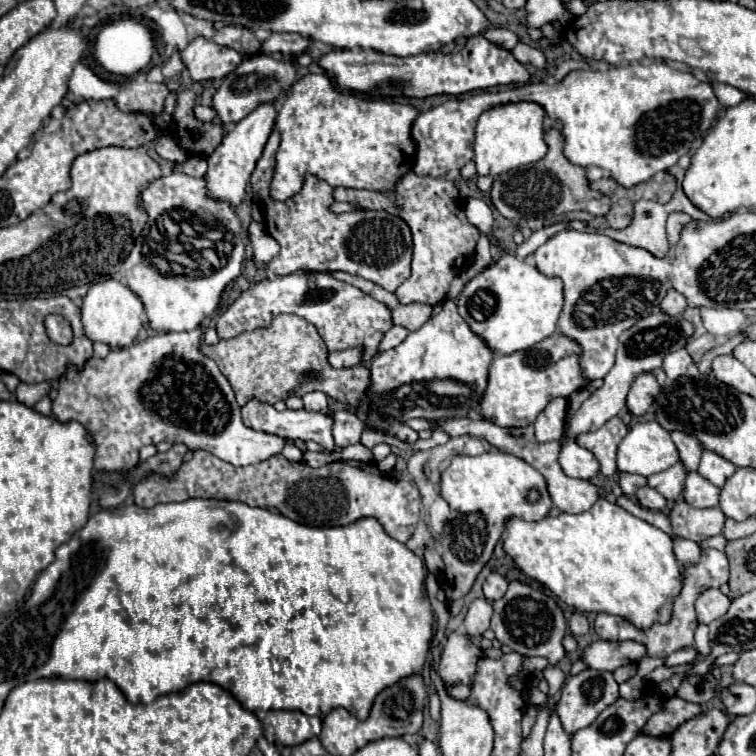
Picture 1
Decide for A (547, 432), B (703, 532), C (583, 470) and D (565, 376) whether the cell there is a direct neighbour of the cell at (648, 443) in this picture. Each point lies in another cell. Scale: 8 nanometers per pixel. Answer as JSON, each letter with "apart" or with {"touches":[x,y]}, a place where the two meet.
{"A":"apart","B":"apart","C":"apart","D":"apart"}

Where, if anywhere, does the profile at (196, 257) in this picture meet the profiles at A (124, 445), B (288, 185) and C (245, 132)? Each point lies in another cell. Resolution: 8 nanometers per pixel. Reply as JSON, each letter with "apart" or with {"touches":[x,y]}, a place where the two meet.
{"A":{"touches":[176,331]},"B":"apart","C":{"touches":[215,199]}}

